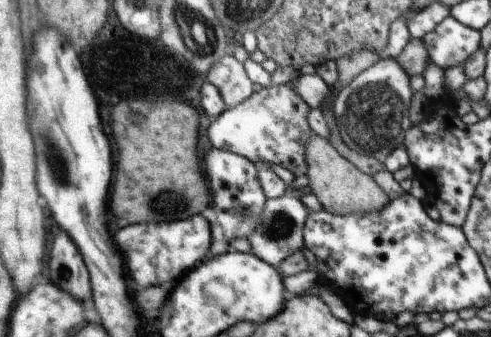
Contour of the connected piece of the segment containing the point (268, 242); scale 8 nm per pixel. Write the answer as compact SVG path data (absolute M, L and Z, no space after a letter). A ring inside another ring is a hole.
M284 194L278 199L268 199L260 217L260 225L254 229L254 233L248 237L252 253L266 263L277 268L290 255L294 255L296 251L301 251L305 248L303 240L303 227L307 220L310 210L302 204L300 199L296 197L288 197Z

